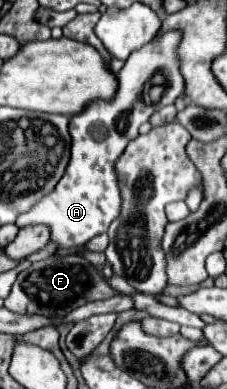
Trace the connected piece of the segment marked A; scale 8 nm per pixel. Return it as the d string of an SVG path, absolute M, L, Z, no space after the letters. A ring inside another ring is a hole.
M167 30L167 32L159 32L153 42L141 46L139 50L135 50L125 66L121 68L121 72L117 74L119 78L119 90L115 94L115 98L111 102L105 100L95 100L91 102L81 114L71 118L69 124L69 132L73 134L73 144L71 144L71 160L69 166L63 174L63 178L59 180L59 184L53 188L51 194L47 194L45 198L41 198L33 210L21 214L17 218L17 226L31 226L31 224L43 224L51 230L51 242L57 248L75 248L75 246L85 246L91 238L95 238L97 234L107 232L109 224L113 220L117 220L117 216L121 214L121 192L119 192L119 182L117 182L117 172L115 172L115 162L117 158L123 154L125 146L139 136L139 126L145 124L153 112L161 110L163 106L173 104L185 90L185 80L181 76L179 70L179 48L181 42L181 30Z

